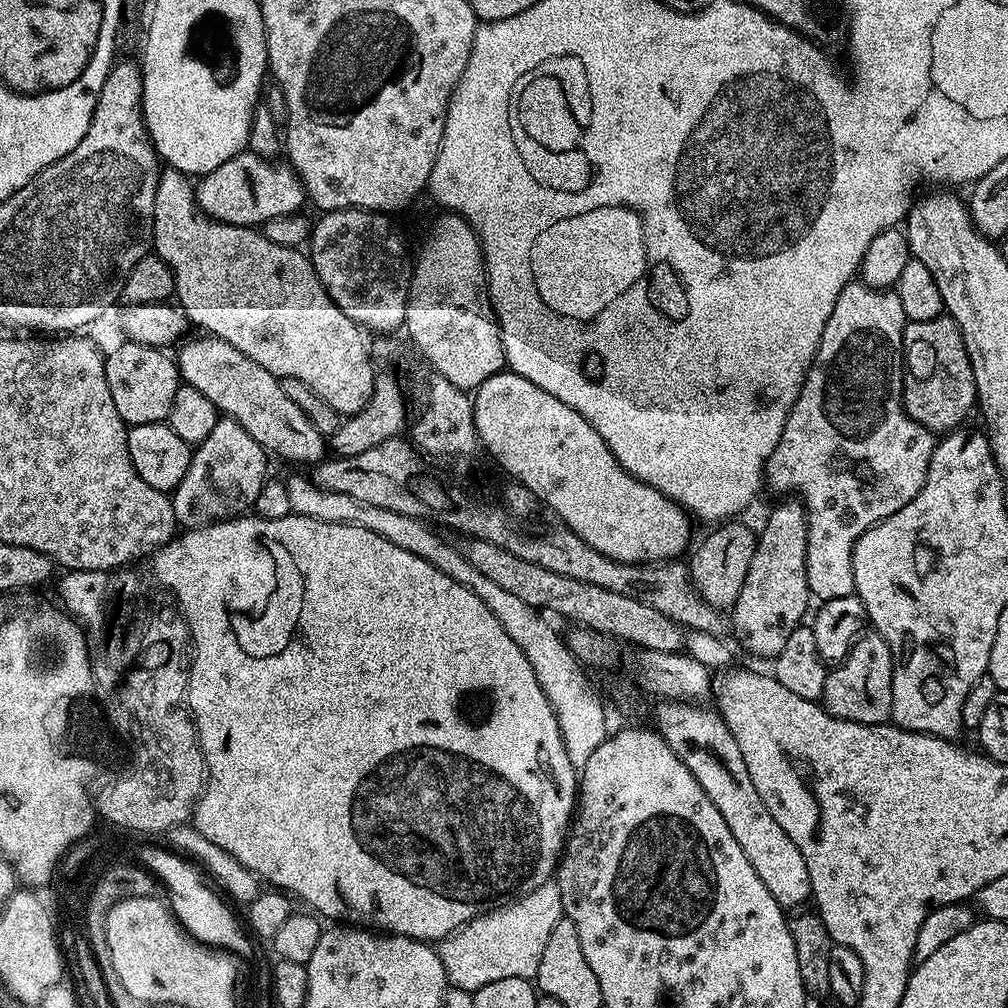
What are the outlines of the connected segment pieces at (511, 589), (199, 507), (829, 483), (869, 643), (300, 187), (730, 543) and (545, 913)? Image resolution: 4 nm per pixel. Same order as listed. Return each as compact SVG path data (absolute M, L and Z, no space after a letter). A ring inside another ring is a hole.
M472 538L467 543L468 545L463 545L462 548L466 562L470 562L474 570L486 574L490 582L502 586L502 590L526 602L526 606L543 610L545 613L557 612L560 616L569 616L570 619L576 620L572 622L577 625L592 628L595 632L603 632L605 636L638 648L649 648L659 652L680 652L684 647L685 629L675 624L666 614L654 610L654 606L646 606L633 596L614 594L614 590L606 590L590 582L578 582L578 578L554 574L554 570L546 570L546 566L526 562L526 558L518 558L518 554L510 554L510 550L494 542Z
M227 418L217 419L214 430L206 434L201 444L195 445L192 461L186 470L186 478L178 482L178 486L171 492L174 518L181 529L201 528L207 524L215 524L218 520L231 520L241 514L247 513L255 505L258 490L262 490L264 481L269 479L268 460L269 453L264 451L246 430L236 420Z
M862 282L847 284L838 294L838 302L834 302L834 314L830 314L830 322L826 322L826 330L822 330L820 345L816 351L816 357L812 359L812 365L800 387L798 398L794 406L788 411L786 426L782 430L782 436L778 438L778 446L774 446L774 454L764 467L764 479L767 487L772 487L780 494L795 494L802 498L808 518L808 541L806 542L806 578L808 579L808 590L817 601L823 602L843 596L851 596L855 593L854 566L852 565L852 551L856 545L856 539L868 528L872 528L880 521L890 518L906 502L910 502L922 490L926 482L926 474L930 466L930 458L934 454L938 443L937 437L926 426L922 426L914 418L908 416L902 403L904 394L904 326L906 317L902 310L902 298L895 290L883 288L871 288Z
M872 630L861 635L848 656L829 671L822 693L822 706L831 716L850 722L889 723L892 714L892 651L879 632Z
M242 151L234 158L222 162L218 170L199 177L196 189L196 205L206 216L214 220L220 220L224 224L242 224L245 226L263 226L268 220L279 216L295 216L306 204L304 195L304 183L301 182L295 170L287 163L273 162L271 159L259 156L250 151Z
M724 522L716 528L700 545L695 545L690 559L690 575L696 593L710 606L721 610L731 609L738 594L742 590L742 582L746 582L746 570L750 570L750 558L754 558L756 549L755 531L751 532L740 522Z
M555 882L538 886L503 906L475 916L469 924L464 924L457 932L439 941L438 951L449 985L473 993L486 986L486 982L498 982L498 978L527 980L535 977L550 932L563 916L562 898Z

